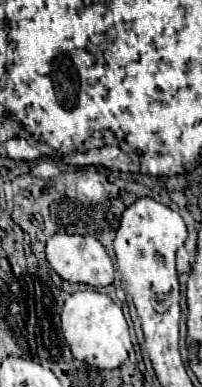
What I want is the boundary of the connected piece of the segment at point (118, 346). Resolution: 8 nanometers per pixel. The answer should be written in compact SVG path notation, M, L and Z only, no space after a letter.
M95 289L77 291L67 297L61 311L61 331L75 359L97 369L117 369L129 355L131 337L121 307L105 293Z

